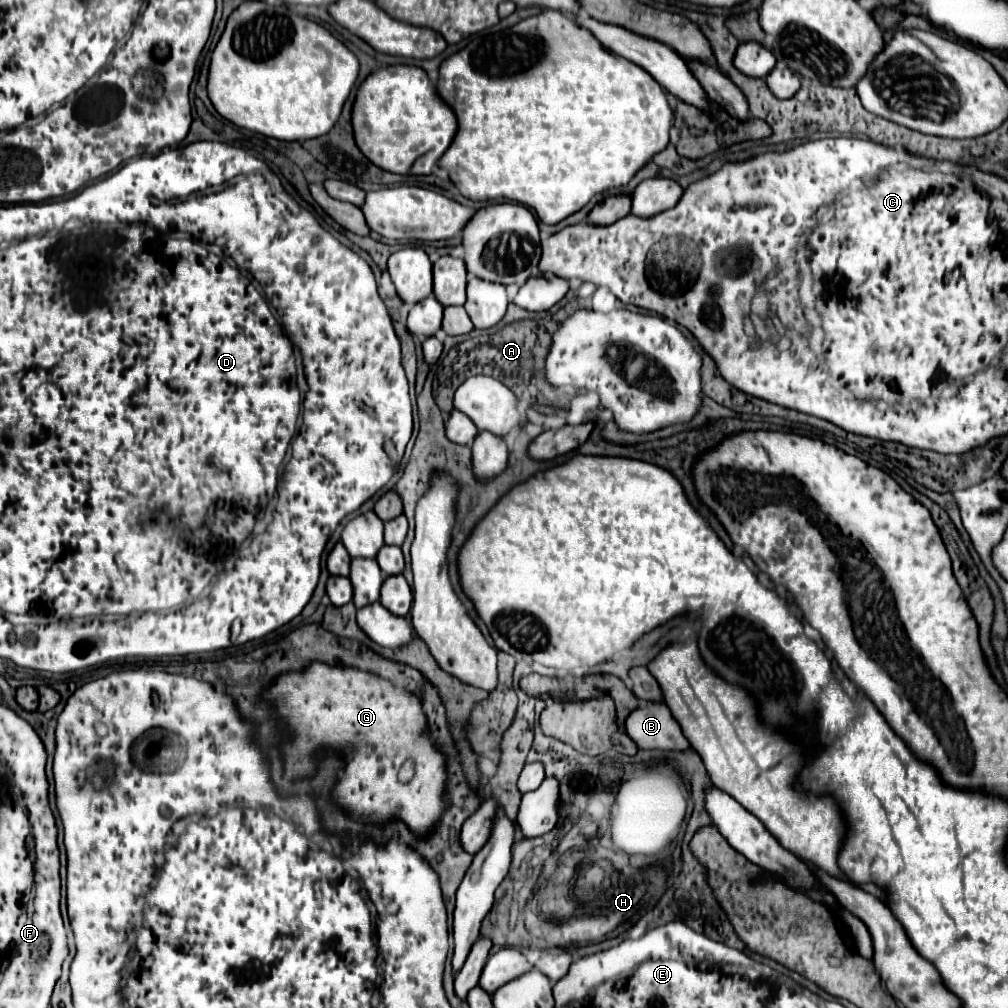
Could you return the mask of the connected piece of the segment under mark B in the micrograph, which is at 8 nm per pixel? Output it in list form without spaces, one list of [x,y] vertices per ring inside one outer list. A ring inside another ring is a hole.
[[[644,702],[632,710],[626,718],[626,732],[638,744],[638,748],[660,748],[660,750],[686,750],[688,740],[684,738],[680,724],[662,702]]]

